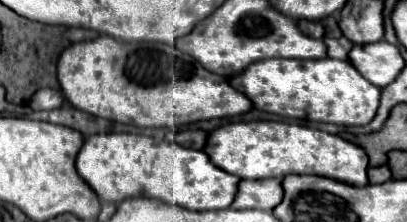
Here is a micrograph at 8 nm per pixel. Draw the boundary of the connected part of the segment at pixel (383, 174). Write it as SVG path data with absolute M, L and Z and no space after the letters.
M381 165L381 167L369 167L367 169L367 175L369 175L369 183L385 183L391 179L391 171L387 165Z

